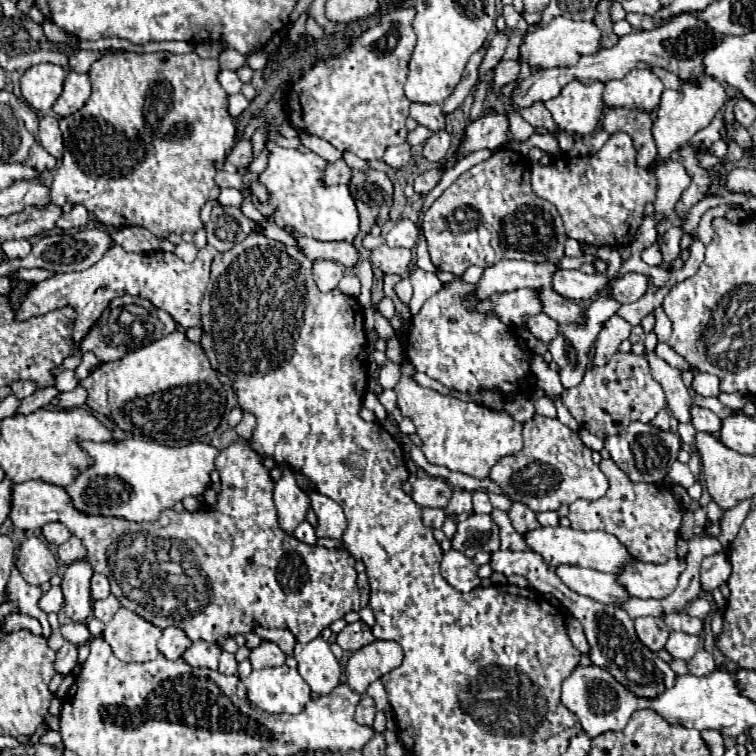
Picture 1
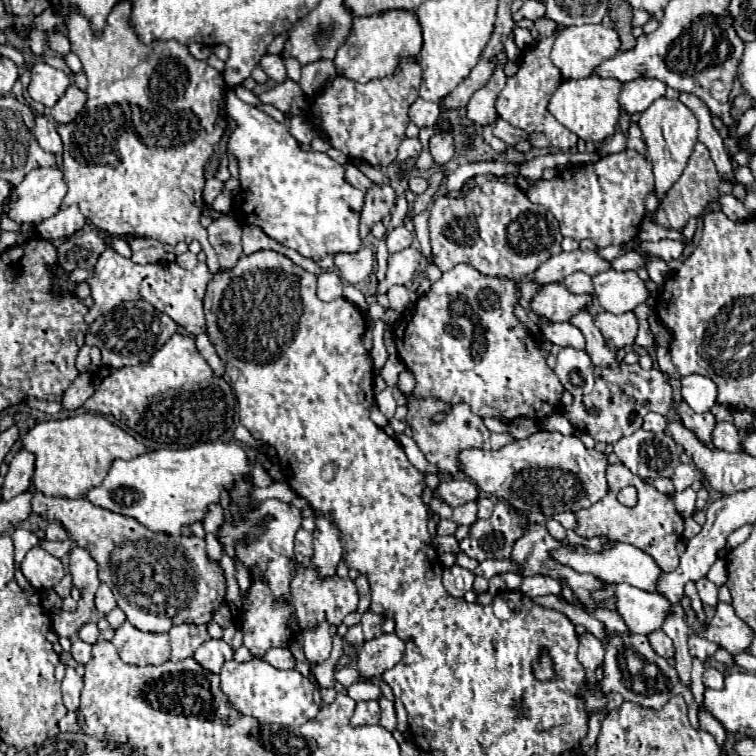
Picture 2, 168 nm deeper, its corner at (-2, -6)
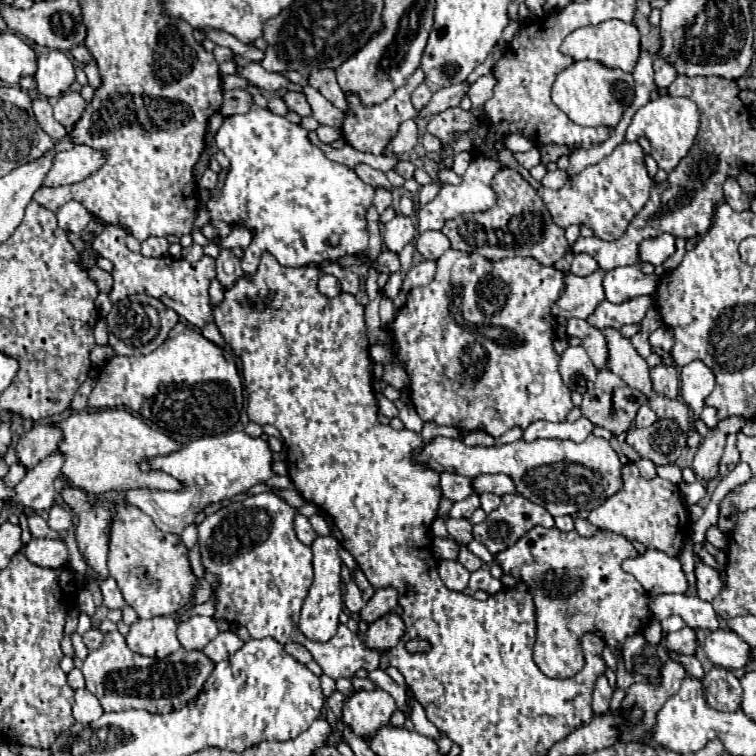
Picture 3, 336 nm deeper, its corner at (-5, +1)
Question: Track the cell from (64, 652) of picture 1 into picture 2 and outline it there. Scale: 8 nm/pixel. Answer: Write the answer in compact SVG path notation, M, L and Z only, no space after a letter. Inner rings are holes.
M73 638L71 640L71 656L75 658L77 664L87 664L89 658L91 658L91 644L79 640L79 638Z

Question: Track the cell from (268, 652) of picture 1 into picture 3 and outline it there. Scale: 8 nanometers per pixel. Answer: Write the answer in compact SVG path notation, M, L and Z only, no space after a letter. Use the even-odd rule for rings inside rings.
M288 643L288 645L286 645L286 651L288 651L294 659L298 659L300 663L310 663L310 661L312 661L310 651L308 651L304 645L300 645L300 643Z

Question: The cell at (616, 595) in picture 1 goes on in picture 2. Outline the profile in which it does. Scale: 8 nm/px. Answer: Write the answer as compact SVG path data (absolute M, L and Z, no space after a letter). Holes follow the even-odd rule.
M603 584L591 592L595 602L615 598L615 610L635 634L649 634L661 628L671 604L657 592L645 592L629 584Z

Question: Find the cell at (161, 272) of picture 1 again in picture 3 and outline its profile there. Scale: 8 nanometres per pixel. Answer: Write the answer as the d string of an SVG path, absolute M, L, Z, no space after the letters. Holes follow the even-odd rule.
M106 225L102 233L98 233L94 237L92 249L100 255L106 257L114 263L114 287L110 291L110 301L120 301L126 299L130 295L136 293L146 293L150 297L160 299L166 307L174 309L180 317L184 317L190 325L194 327L204 327L206 323L210 323L212 317L212 305L210 305L210 297L208 297L208 287L210 281L216 277L216 267L214 267L214 259L204 255L200 261L196 263L188 263L186 259L174 259L172 255L164 255L158 259L148 259L140 253L132 253L126 247L126 231L118 225Z

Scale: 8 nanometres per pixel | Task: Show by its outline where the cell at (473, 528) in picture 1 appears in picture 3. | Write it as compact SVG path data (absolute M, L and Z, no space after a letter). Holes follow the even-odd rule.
M504 495L502 497L502 505L498 509L494 509L482 523L474 525L474 539L480 541L492 555L504 551L506 547L512 547L522 535L526 535L526 531L530 531L532 527L542 525L542 527L554 527L554 517L540 505L532 503L530 499L522 497L522 495Z

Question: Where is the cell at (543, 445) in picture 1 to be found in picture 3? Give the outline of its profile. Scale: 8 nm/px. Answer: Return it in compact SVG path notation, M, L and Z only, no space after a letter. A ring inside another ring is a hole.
M594 435L582 443L560 439L536 439L528 443L520 439L502 447L466 447L462 439L434 437L420 451L414 451L414 461L438 473L452 473L454 467L458 475L466 477L478 477L480 473L506 473L514 479L520 495L546 507L554 517L592 511L622 487L622 463L616 451L606 439Z

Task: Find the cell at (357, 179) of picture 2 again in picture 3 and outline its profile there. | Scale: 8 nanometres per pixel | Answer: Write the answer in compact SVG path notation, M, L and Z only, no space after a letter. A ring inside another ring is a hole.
M360 163L360 165L356 165L356 175L364 181L364 183L368 183L368 185L372 185L374 189L376 187L384 187L384 189L392 189L392 185L390 185L390 181L386 179L386 175L382 173L382 171L376 171L376 169L372 169L370 165L364 165L364 163Z

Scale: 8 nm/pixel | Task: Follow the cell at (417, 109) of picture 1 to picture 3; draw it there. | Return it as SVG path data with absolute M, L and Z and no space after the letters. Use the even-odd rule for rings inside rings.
M422 83L422 85L418 85L418 87L414 89L414 93L412 93L412 105L414 105L416 109L422 109L422 107L430 101L430 97L432 97L432 91Z

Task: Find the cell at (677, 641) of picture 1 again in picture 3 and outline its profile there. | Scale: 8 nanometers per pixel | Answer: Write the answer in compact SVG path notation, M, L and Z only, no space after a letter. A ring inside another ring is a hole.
M712 631L704 641L704 651L714 665L726 669L742 669L750 663L752 647L734 631Z

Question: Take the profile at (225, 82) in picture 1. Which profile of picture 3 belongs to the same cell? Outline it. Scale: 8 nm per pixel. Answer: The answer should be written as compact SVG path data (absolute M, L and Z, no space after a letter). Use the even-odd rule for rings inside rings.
M254 105L246 115L232 115L224 119L214 143L216 149L230 159L230 171L220 199L212 197L206 207L212 219L222 219L228 225L238 225L252 233L252 243L242 257L244 277L254 275L262 251L272 253L284 267L320 267L324 263L336 263L344 255L358 255L368 249L366 207L370 207L374 199L374 189L362 183L352 169L330 161L308 141L306 129L290 123L286 117Z

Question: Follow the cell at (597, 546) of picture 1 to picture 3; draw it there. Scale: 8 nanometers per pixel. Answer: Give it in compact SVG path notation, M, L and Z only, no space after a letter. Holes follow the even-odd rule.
M648 549L634 559L626 559L622 567L624 571L632 573L650 595L688 591L688 581L680 561L662 551Z

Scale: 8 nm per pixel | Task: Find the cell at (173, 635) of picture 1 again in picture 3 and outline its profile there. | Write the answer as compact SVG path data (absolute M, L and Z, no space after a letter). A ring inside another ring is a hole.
M196 615L184 623L178 623L178 639L182 647L186 647L188 651L194 651L194 649L202 651L218 633L220 631L212 617Z

